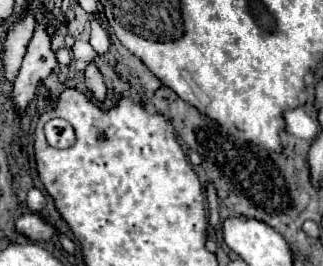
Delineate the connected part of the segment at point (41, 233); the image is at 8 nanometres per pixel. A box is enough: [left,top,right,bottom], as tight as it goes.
[16,214,56,242]

